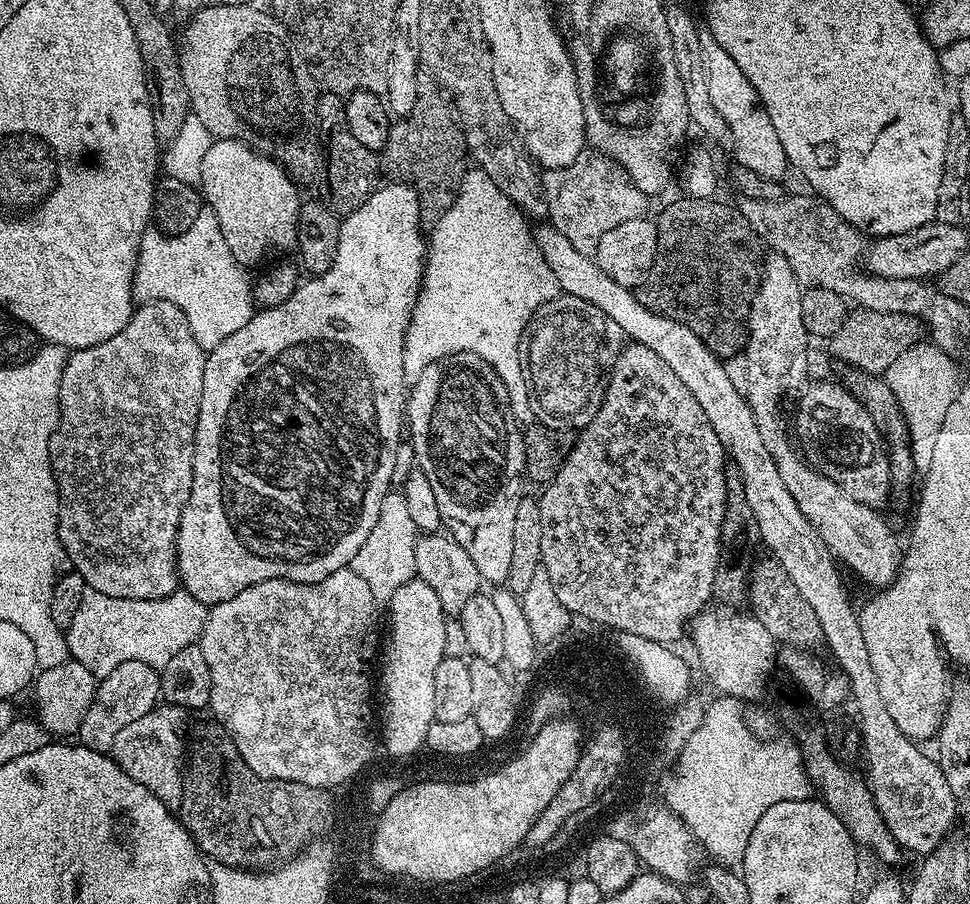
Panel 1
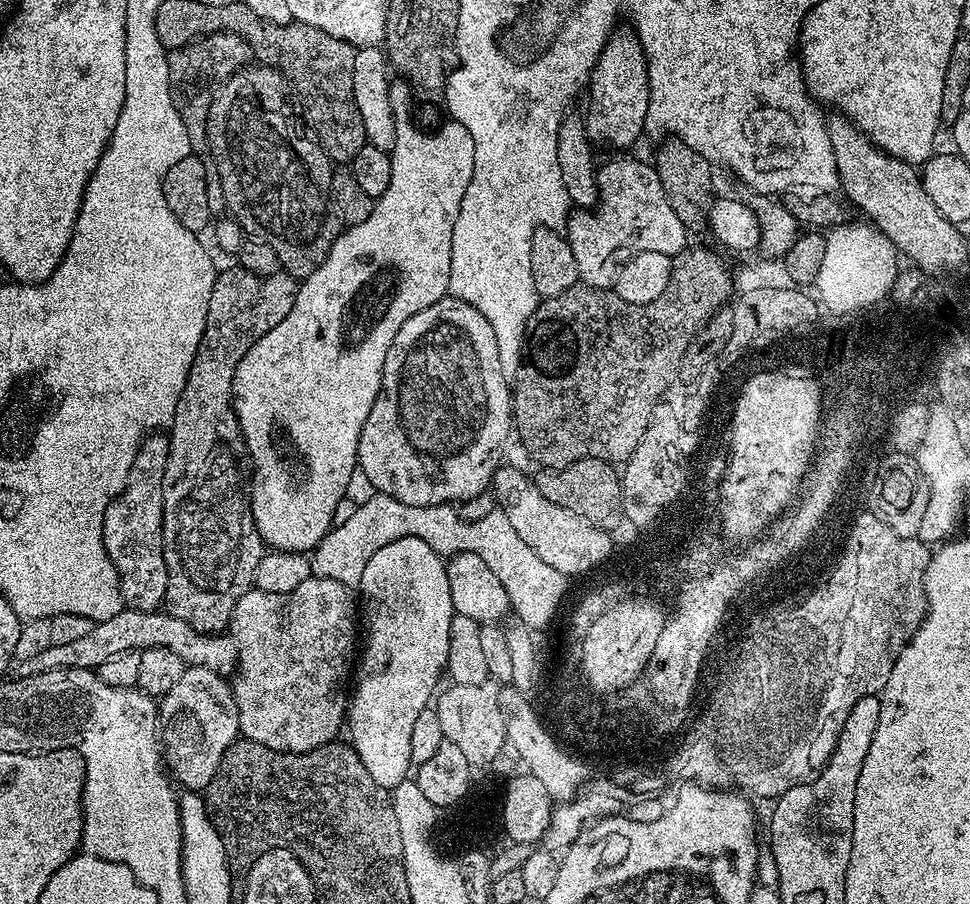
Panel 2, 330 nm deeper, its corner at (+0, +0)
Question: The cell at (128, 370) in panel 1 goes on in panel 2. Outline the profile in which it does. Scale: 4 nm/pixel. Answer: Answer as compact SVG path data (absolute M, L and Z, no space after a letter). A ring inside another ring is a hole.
M160 436L145 439L136 453L136 467L128 475L121 496L104 515L104 552L110 558L120 583L120 598L139 612L154 612L164 604L168 571L164 557L164 499L162 478L168 461L169 441Z

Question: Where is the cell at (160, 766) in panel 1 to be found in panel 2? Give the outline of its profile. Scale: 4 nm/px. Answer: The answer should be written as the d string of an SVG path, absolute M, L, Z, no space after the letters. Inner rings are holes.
M185 667L174 690L159 697L158 743L162 749L163 763L177 785L207 789L220 769L226 750L239 736L236 702L232 699L229 681L221 673Z

